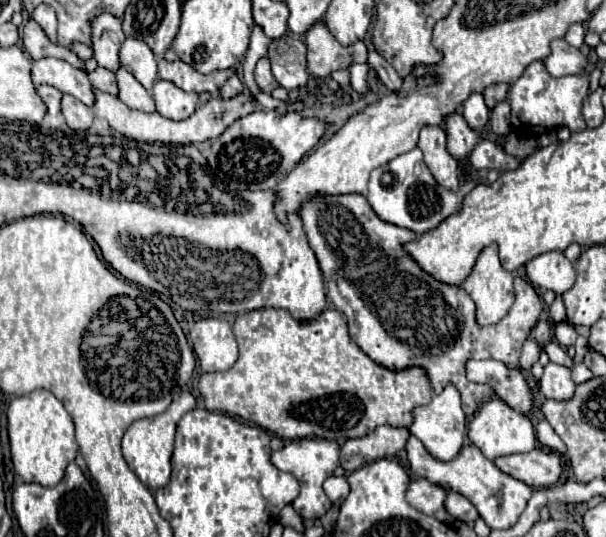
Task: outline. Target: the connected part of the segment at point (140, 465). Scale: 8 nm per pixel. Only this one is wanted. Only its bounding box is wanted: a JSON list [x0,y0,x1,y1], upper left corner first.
[123,391,195,489]

